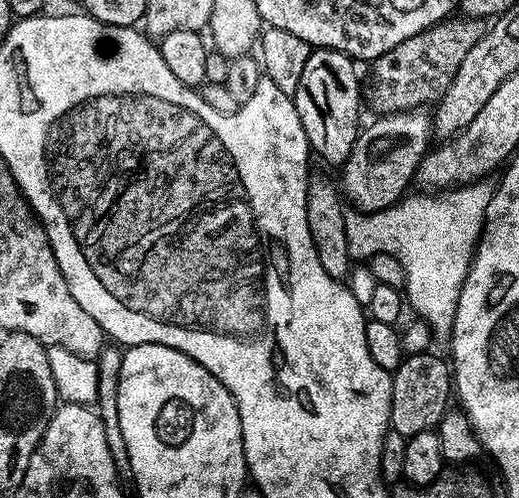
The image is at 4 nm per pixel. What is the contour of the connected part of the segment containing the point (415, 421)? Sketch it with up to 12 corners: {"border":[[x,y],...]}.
{"border":[[406,355],[392,372],[392,431],[432,432],[454,395],[448,359]]}

